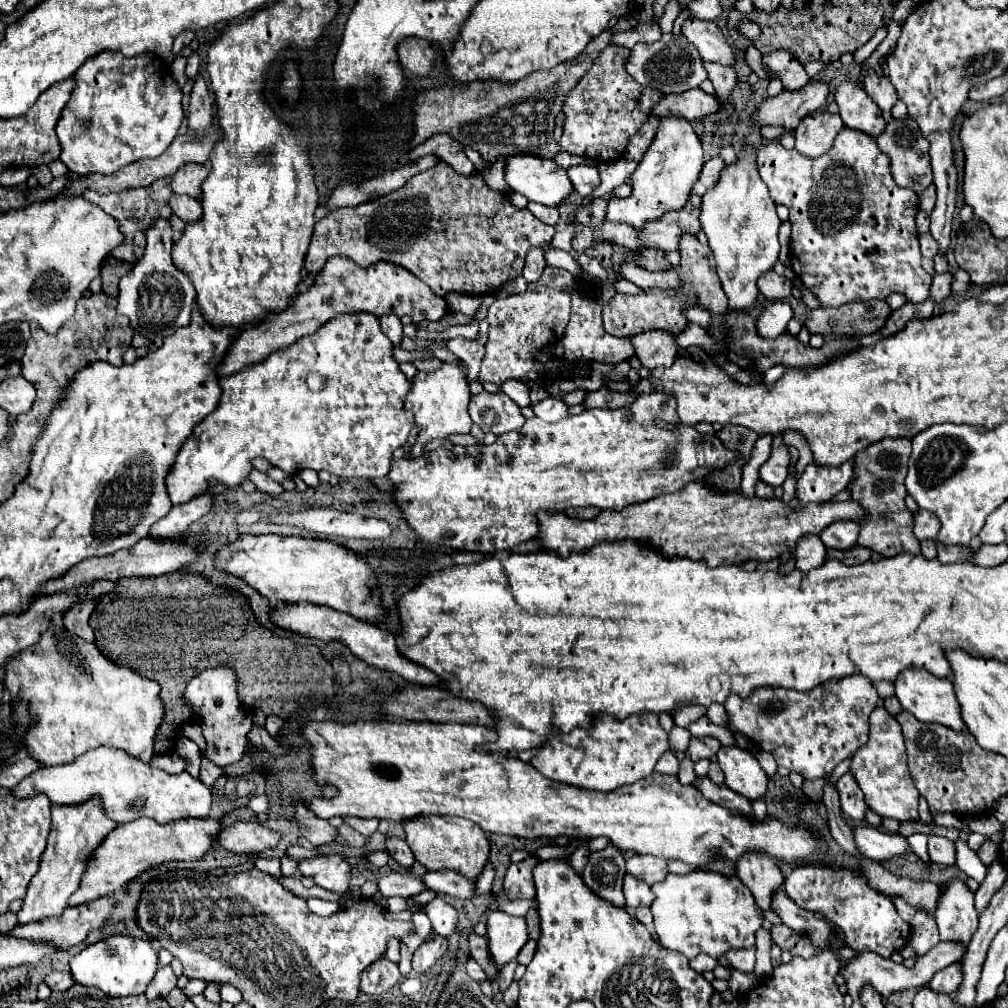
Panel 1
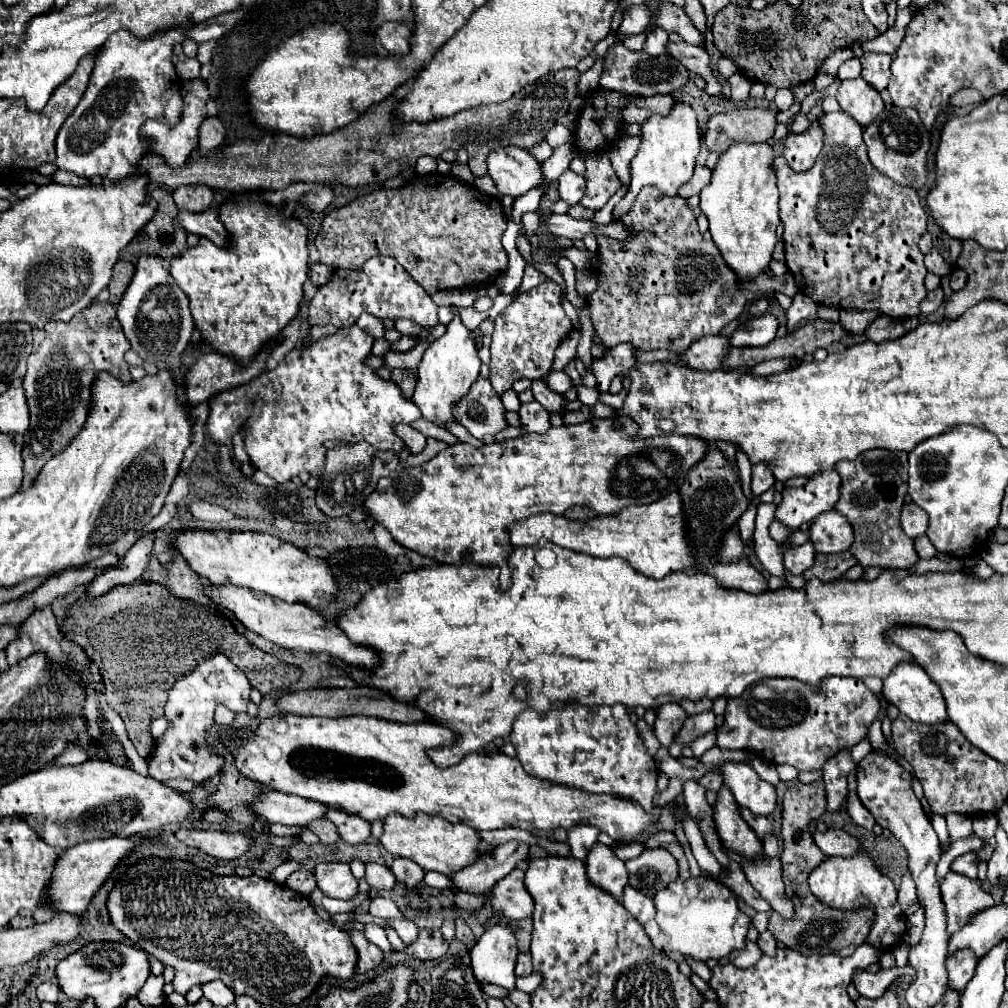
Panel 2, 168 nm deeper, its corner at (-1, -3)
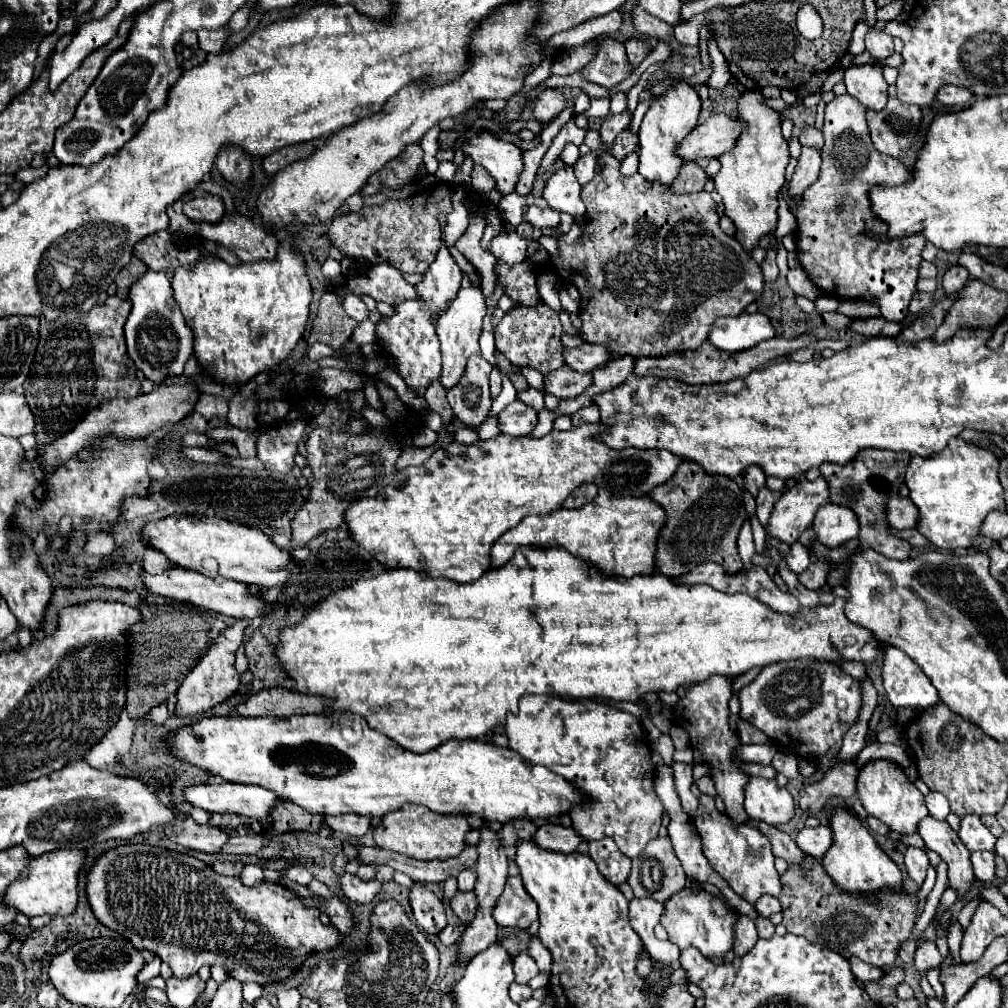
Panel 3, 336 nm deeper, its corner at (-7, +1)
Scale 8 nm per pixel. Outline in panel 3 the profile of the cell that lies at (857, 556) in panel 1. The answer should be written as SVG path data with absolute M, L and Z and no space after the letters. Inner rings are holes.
M818 560L816 564L810 564L808 570L798 576L798 580L800 580L800 584L804 588L818 590L818 588L822 588L826 584L826 576L828 576L828 564Z

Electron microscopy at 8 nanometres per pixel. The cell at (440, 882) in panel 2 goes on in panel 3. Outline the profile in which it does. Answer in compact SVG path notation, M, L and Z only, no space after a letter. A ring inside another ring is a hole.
M464 870L458 874L458 888L460 890L472 890L476 884L476 872L474 870Z

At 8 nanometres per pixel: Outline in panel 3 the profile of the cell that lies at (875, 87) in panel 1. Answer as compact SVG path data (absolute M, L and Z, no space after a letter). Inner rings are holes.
M870 28L866 34L866 50L882 60L886 56L894 54L894 44L892 44L892 36L886 30L878 30L878 28Z

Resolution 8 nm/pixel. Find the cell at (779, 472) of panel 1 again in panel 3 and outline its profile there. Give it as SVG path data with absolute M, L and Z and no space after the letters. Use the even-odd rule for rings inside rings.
M758 466L746 468L742 472L742 488L748 490L752 496L756 496L762 486L766 486L766 476L764 476L764 472Z

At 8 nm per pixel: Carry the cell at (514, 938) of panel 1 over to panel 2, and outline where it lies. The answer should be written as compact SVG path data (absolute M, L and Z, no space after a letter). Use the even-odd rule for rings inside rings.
M498 924L486 930L478 944L470 950L472 970L480 984L498 984L514 988L514 964L518 956L516 936L508 924Z

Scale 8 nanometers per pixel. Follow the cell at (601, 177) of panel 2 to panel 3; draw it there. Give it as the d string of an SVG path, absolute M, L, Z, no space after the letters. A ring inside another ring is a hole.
M604 154L600 158L600 162L604 164L602 172L594 176L594 180L590 180L584 188L582 188L582 200L586 204L586 214L584 214L584 230L582 230L582 238L574 244L558 244L558 254L556 256L550 256L548 264L544 266L536 266L536 264L530 264L528 260L524 262L518 262L514 266L508 266L504 264L502 260L496 262L494 266L494 274L496 274L496 280L498 284L502 286L504 294L512 298L512 302L516 304L522 304L522 306L536 306L540 304L540 294L538 294L538 284L536 284L536 276L538 276L538 270L550 270L554 274L558 274L564 282L568 284L574 284L574 288L580 292L580 318L582 318L582 328L578 332L578 336L588 342L588 344L602 344L610 350L612 358L618 358L618 356L632 356L632 358L640 358L640 356L668 356L668 354L676 354L676 352L686 352L686 350L692 350L692 348L700 348L702 342L706 342L708 338L708 332L714 324L714 318L718 316L738 316L750 302L754 302L760 294L762 294L762 270L760 266L752 260L752 256L748 252L744 252L744 248L740 246L740 242L732 236L726 236L718 222L720 222L720 216L716 212L716 202L712 200L712 196L708 192L698 192L698 194L674 194L668 190L668 186L660 184L660 182L650 182L650 180L644 180L640 174L634 174L634 176L622 176L620 174L620 160L616 160L612 154Z

